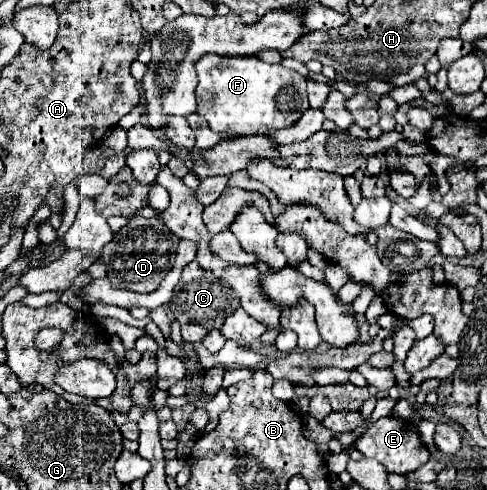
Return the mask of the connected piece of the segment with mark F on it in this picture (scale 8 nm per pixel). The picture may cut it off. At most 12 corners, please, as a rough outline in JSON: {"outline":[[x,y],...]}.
{"outline":[[206,55],[198,113],[224,137],[308,109],[306,79],[258,57]]}

